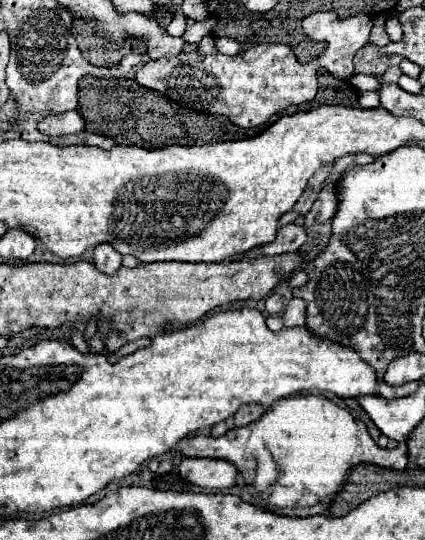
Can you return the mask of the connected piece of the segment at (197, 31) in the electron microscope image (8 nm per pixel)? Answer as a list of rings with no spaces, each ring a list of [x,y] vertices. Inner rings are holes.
[[[206,17],[202,21],[188,21],[184,39],[186,43],[200,43],[200,39],[212,35],[212,31],[214,31],[214,17]]]

